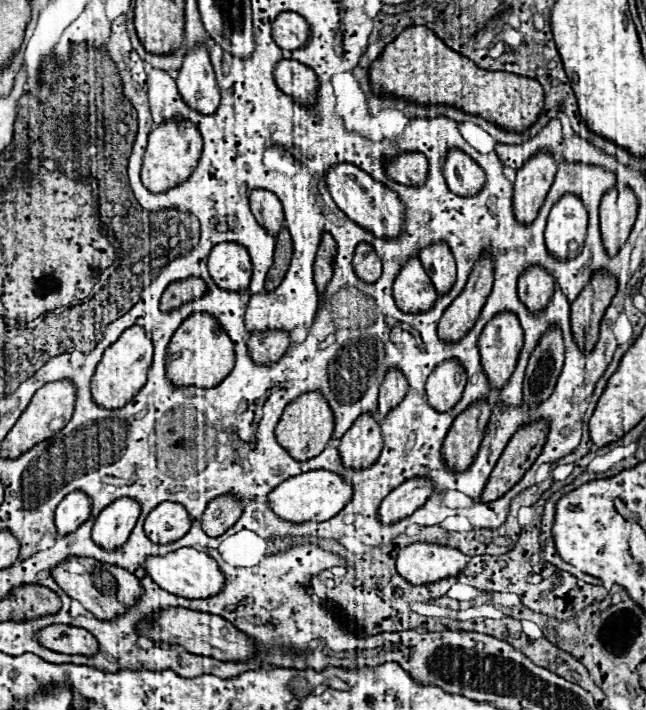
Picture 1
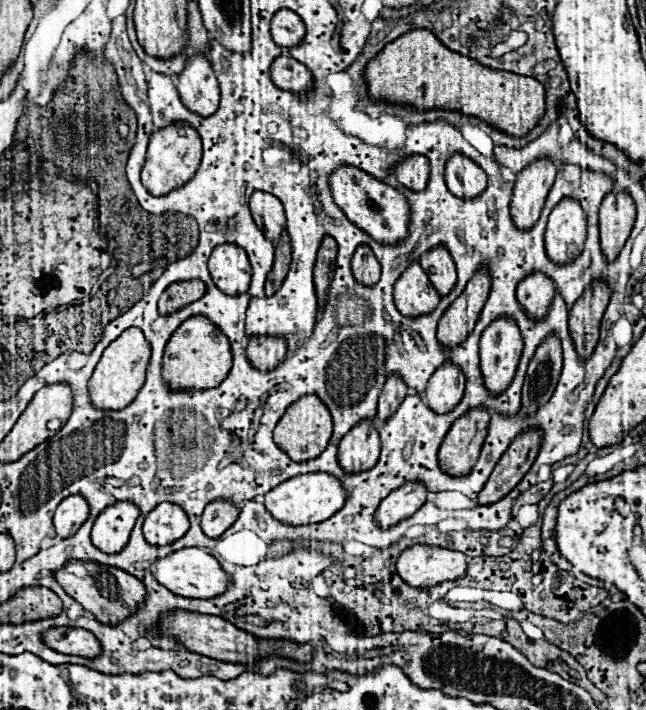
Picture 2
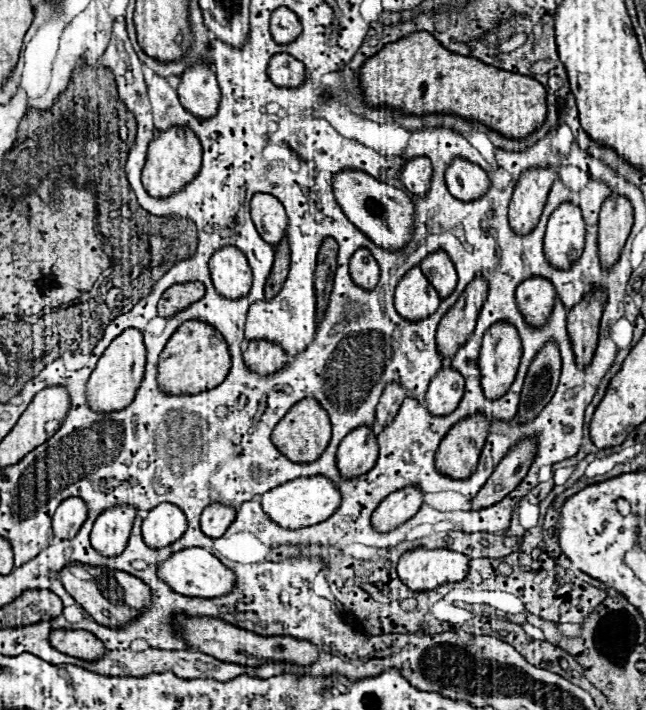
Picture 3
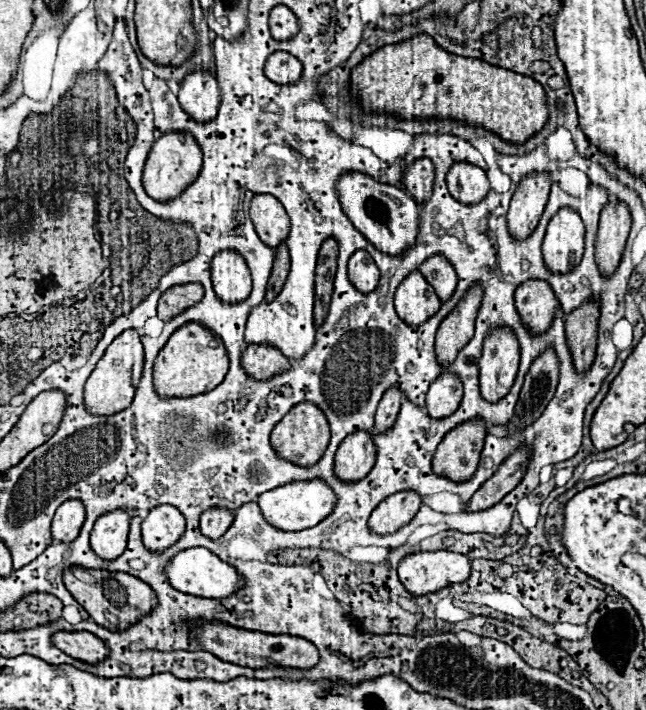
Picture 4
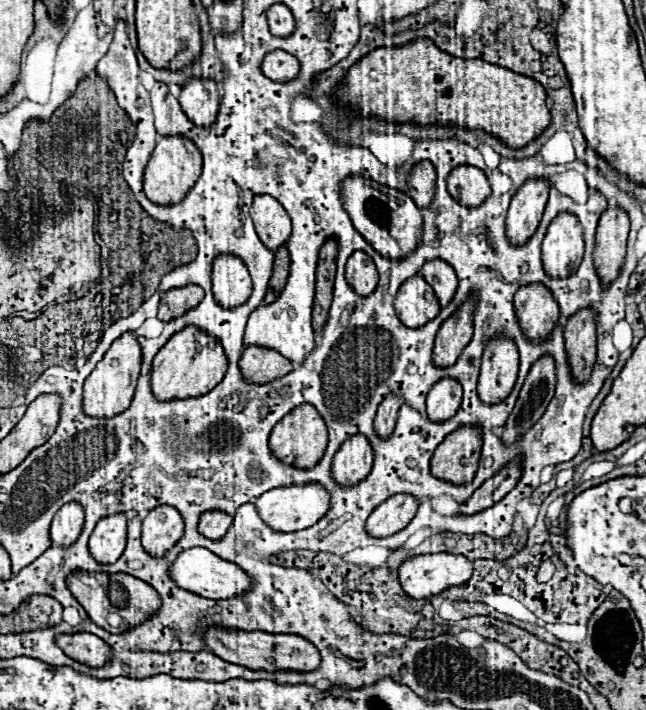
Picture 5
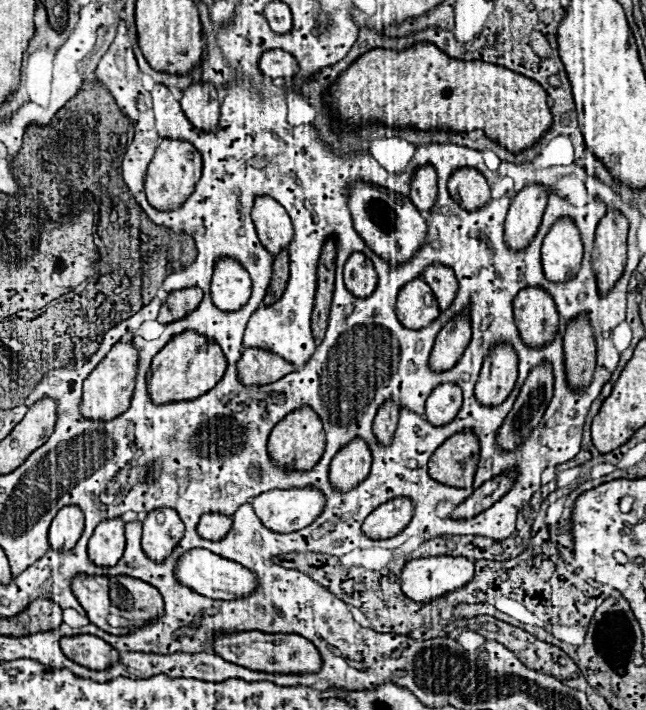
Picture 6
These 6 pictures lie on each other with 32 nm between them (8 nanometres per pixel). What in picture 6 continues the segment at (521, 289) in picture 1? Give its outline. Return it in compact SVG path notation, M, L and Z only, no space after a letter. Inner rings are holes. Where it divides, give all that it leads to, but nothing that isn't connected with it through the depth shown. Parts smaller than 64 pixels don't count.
M524 288L514 298L514 318L528 346L544 346L554 340L560 326L556 302L544 288Z

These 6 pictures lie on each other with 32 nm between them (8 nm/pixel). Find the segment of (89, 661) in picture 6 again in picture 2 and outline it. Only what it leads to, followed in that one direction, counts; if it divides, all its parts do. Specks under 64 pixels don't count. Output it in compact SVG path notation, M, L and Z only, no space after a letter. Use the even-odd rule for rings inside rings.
M66 626L48 628L42 634L42 640L48 648L70 654L70 656L92 658L102 652L100 642L94 638L94 634L90 634L84 628L66 628Z

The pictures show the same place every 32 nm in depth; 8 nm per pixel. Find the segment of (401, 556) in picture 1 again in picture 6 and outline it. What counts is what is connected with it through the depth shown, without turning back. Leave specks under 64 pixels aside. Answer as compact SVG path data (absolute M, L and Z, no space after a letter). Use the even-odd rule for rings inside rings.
M426 556L404 564L400 582L410 600L426 604L450 590L462 588L472 576L474 564L464 556Z

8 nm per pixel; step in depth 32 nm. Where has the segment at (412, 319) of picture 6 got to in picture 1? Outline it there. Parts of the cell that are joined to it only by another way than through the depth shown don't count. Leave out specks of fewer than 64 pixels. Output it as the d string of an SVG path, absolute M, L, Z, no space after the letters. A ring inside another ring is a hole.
M410 256L396 276L394 300L402 312L426 312L436 304L438 292L418 256Z

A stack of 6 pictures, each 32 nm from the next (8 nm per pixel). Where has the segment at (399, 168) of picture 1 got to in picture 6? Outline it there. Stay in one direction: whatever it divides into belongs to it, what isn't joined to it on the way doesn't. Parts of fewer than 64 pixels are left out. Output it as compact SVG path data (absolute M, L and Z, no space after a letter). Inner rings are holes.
M430 164L418 166L410 182L410 198L422 212L428 212L436 202L436 172Z

